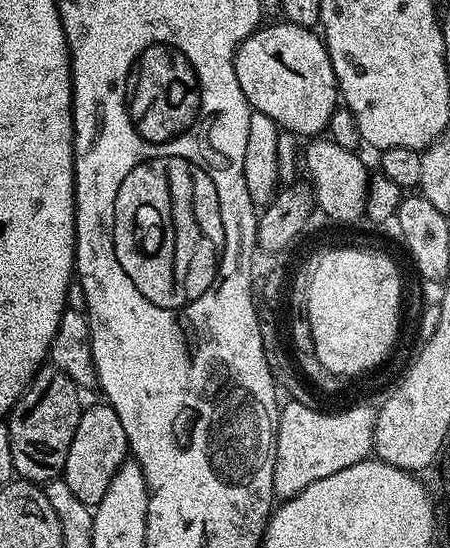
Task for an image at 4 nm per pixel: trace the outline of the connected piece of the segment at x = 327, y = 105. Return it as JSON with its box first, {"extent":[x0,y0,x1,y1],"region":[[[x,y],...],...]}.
{"extent":[233,24,339,139],"region":[[[280,24],[258,27],[247,40],[242,41],[233,57],[235,79],[239,79],[239,87],[243,87],[243,95],[249,101],[250,110],[265,113],[276,123],[278,130],[301,139],[313,139],[328,130],[331,115],[339,107],[339,90],[335,71],[331,67],[329,48],[313,29]]]}

